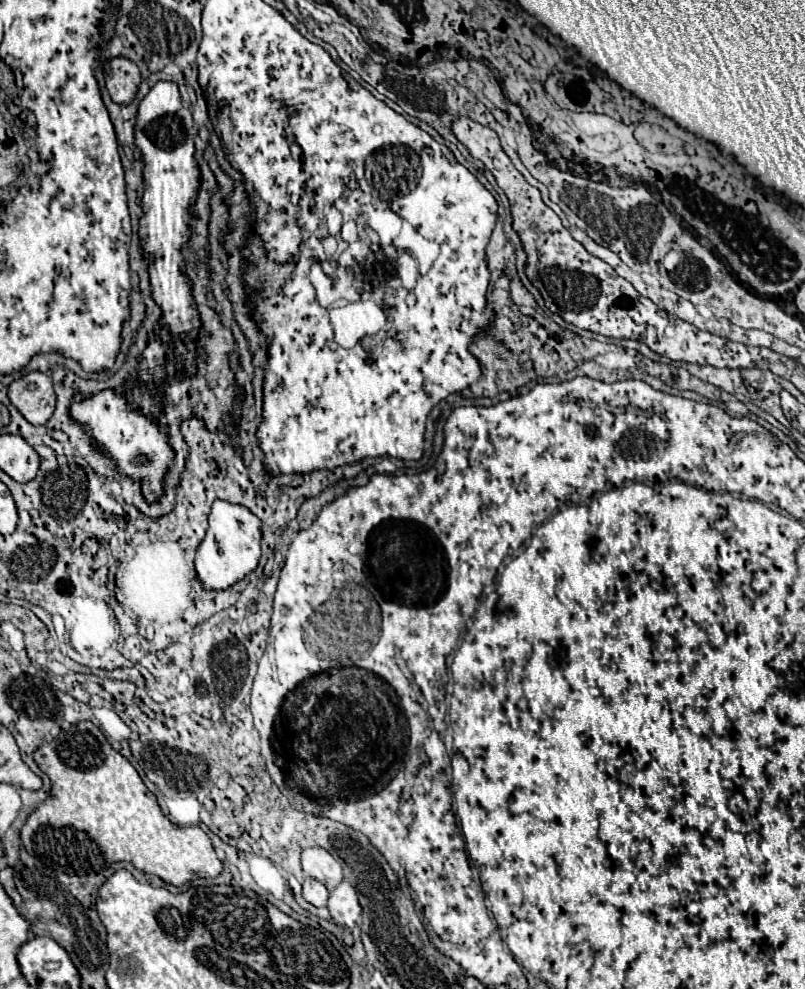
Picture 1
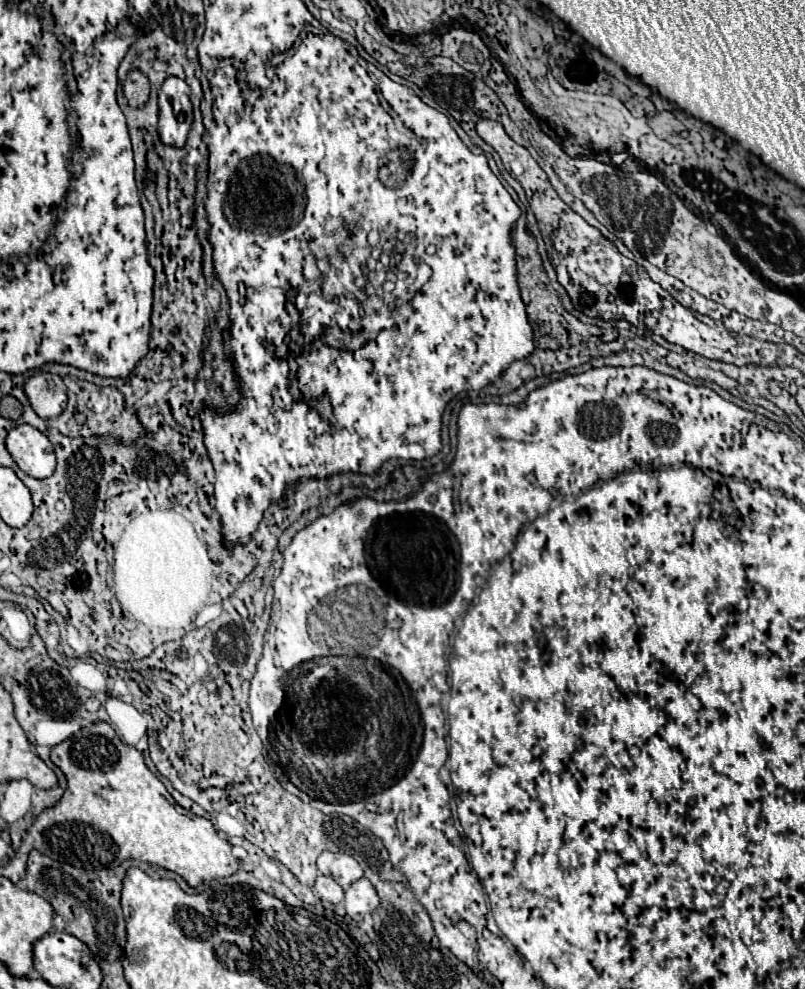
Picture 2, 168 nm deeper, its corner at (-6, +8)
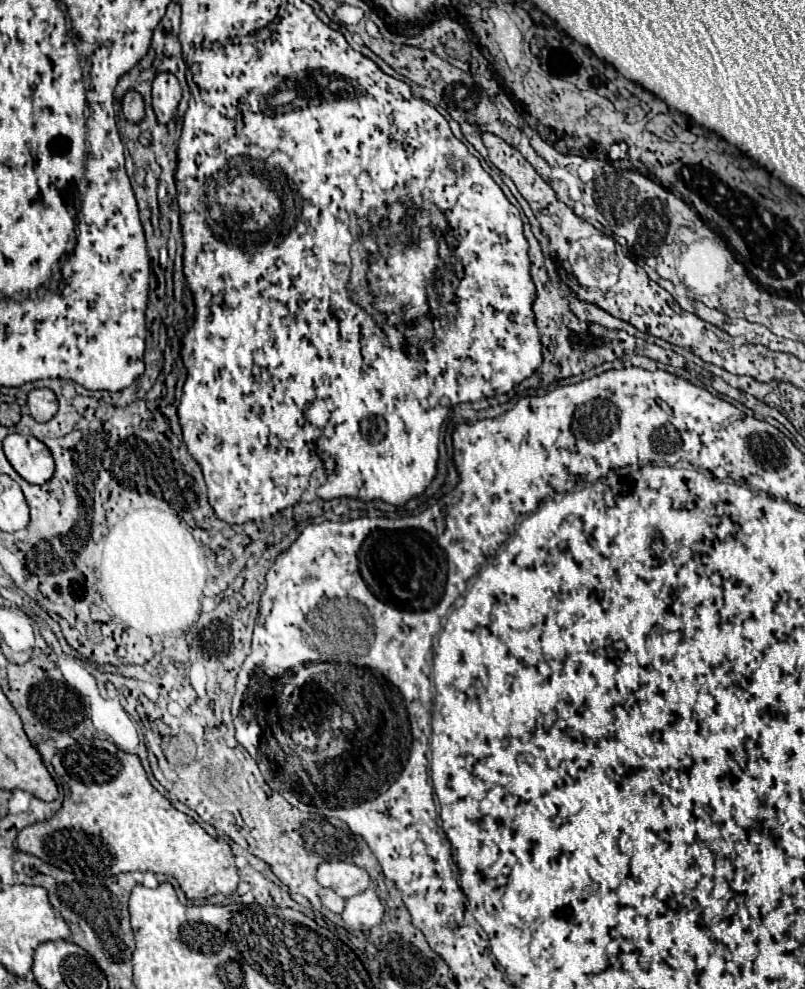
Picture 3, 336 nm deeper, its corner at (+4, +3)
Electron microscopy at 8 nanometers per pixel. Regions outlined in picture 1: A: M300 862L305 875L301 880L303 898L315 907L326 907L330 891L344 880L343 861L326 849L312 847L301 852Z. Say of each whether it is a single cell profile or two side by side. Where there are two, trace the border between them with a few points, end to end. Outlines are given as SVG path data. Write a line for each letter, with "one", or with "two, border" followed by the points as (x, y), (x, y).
A: two, border (305, 876), (308, 875), (316, 878), (329, 892)

